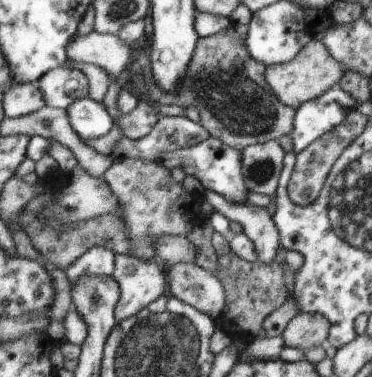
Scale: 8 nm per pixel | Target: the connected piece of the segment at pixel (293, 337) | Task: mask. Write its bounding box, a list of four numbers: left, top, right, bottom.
[282,313,330,352]

